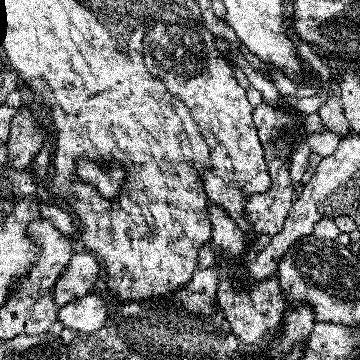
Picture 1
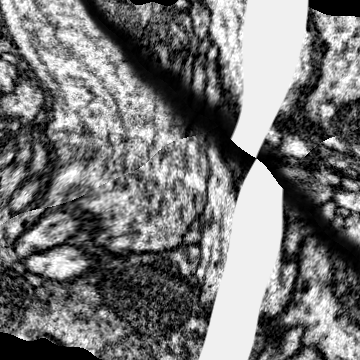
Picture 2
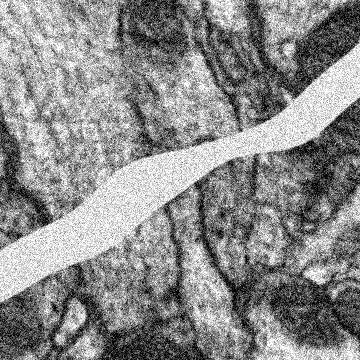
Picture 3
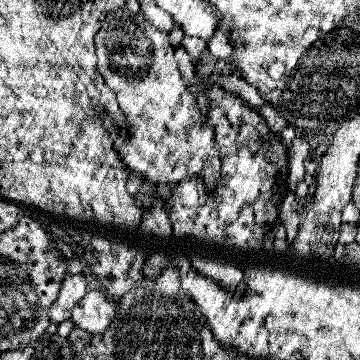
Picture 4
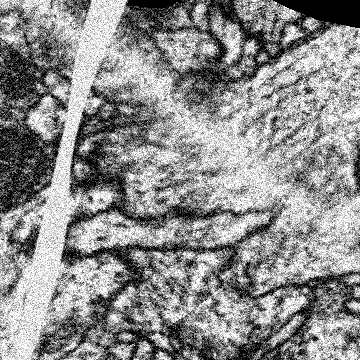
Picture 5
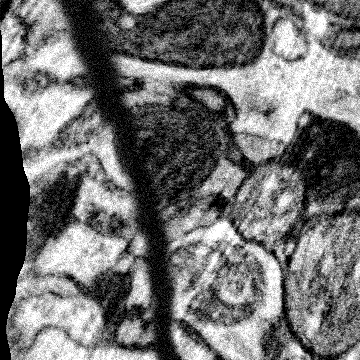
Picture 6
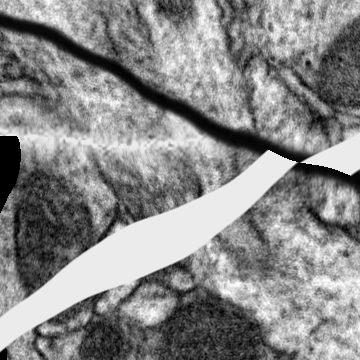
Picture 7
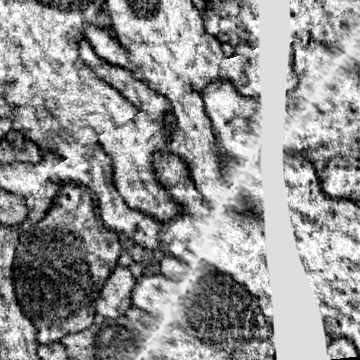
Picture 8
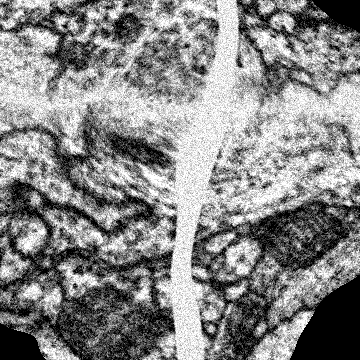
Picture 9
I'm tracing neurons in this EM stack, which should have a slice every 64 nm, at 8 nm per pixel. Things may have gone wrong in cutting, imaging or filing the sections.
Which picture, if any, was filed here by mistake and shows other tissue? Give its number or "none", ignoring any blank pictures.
6

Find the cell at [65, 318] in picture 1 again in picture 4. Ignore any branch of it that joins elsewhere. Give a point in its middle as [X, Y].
[95, 314]

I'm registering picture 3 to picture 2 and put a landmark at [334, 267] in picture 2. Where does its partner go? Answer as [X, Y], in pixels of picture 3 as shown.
[279, 317]

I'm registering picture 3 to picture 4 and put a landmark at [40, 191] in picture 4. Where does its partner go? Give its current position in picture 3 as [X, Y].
[48, 148]

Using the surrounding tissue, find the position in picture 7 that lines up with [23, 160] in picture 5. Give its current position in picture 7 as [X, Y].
[193, 325]

